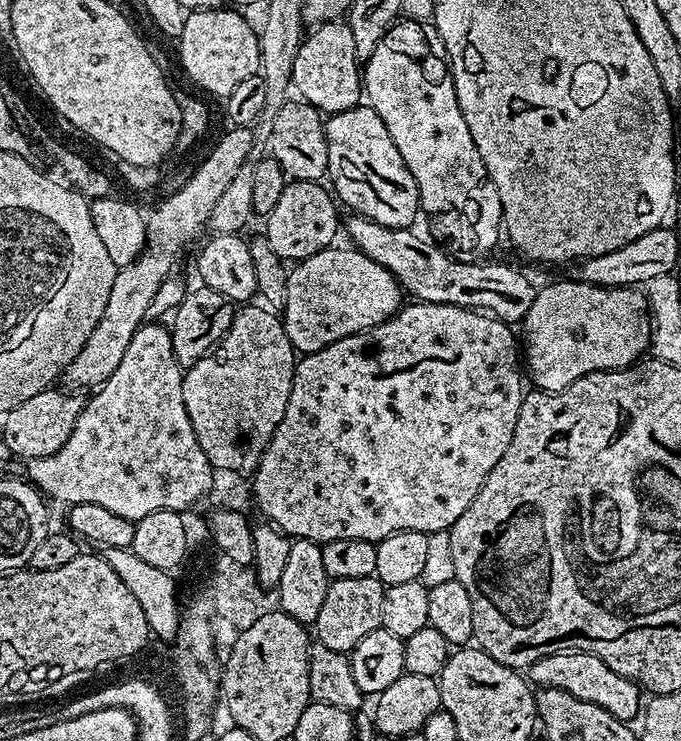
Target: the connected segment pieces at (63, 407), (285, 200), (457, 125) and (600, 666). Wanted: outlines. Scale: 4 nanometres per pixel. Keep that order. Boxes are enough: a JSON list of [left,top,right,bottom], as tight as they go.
[[2,386,82,461],[266,180,342,262],[362,19,502,264],[526,652,642,722]]

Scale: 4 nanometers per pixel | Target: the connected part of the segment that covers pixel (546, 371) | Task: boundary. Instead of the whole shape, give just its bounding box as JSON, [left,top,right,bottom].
[522,280,652,392]

